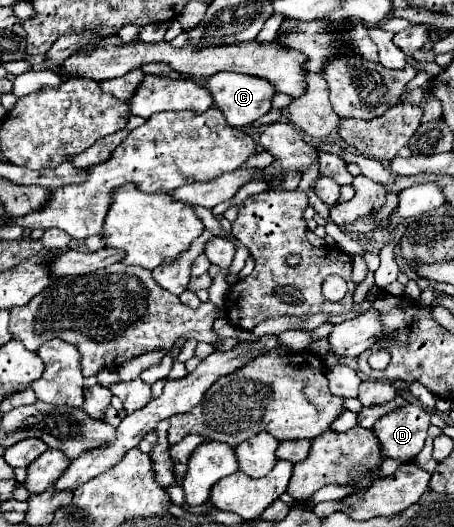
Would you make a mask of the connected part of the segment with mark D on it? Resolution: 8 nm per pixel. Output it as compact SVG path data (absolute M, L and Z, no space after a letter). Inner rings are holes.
M415 402L381 416L373 426L381 444L381 458L393 458L401 464L413 462L425 444L429 424L429 412Z

